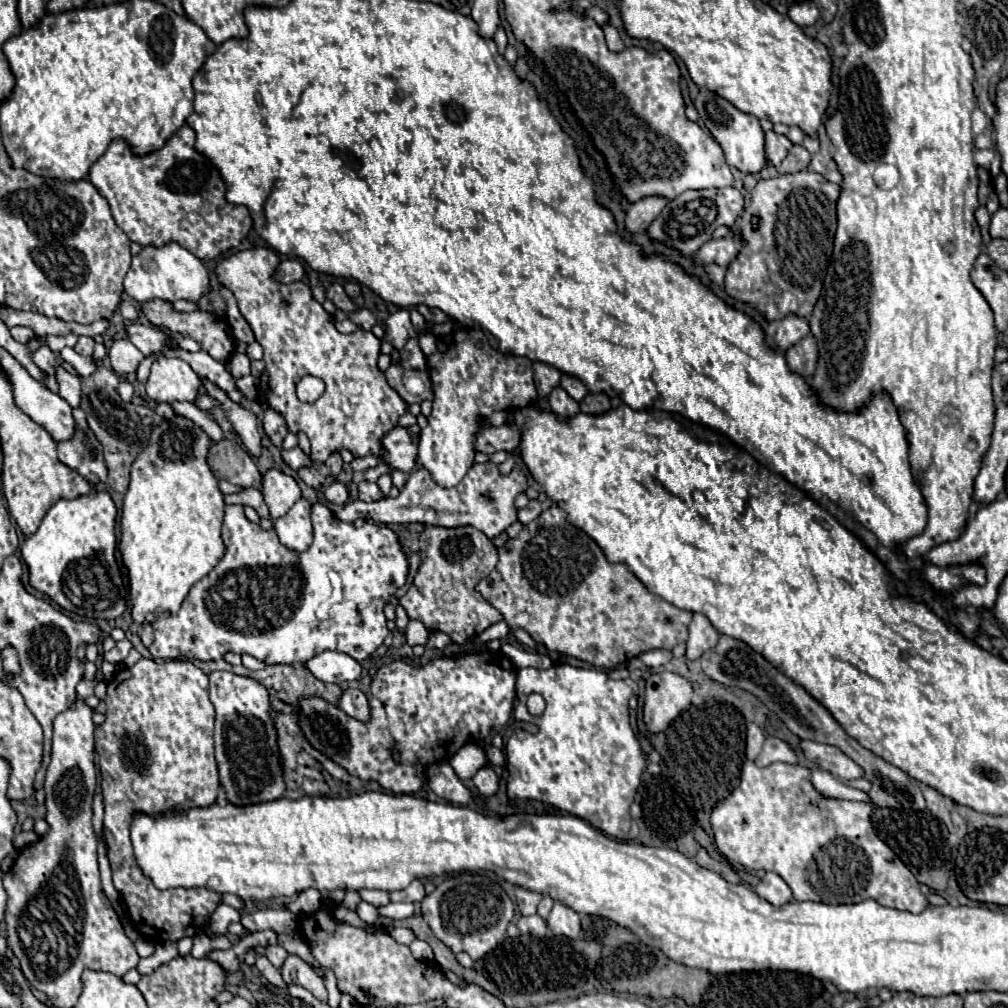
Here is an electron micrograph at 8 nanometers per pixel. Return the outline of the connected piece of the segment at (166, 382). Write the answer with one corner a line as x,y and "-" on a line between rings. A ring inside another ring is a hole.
161,357
151,365
151,375
145,383
147,397
155,403
195,401
201,379
181,359

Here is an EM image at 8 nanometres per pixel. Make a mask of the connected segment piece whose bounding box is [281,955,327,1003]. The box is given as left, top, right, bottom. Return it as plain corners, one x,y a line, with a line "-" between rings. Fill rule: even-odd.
297,955
287,957
287,961
283,963
283,969
281,969
281,975
287,985
295,983
295,985
307,989
309,993
313,993
313,997
319,999
321,1003
327,1003
327,989
323,985
323,979
311,969
309,963
299,959

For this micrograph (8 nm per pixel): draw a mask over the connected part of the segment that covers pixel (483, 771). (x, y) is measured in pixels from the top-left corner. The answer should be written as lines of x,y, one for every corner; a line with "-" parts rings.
481,767
471,781
473,781
473,785
477,787
477,791
483,797
493,797
497,793
499,781
497,781
497,775
495,775
495,771
491,767

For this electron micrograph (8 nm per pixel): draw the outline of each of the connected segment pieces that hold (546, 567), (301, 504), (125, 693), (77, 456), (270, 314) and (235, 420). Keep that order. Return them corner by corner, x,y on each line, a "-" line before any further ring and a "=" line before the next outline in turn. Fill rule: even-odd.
557,505
545,509
537,519
525,525
517,537
505,541
497,553
497,567
477,583
477,591
503,615
511,629
519,627
527,631
549,651
559,651
591,665
613,669
639,657
643,651
673,649
677,643
687,641
687,627
693,613
653,595
625,565
609,563
599,545
587,533
573,527
567,521
565,511
=
299,499
287,515
275,521
275,531
279,541
289,547
291,551
307,551
313,543
313,529
311,529
311,503
307,499
=
139,659
131,669
121,669
107,683
107,711
105,723
95,727
95,751
99,755
101,771
101,793
105,805
105,839
109,845
109,861
113,869
115,889
121,893
123,903
127,905
133,925
145,935
151,935
151,941
179,941
181,937
195,937
205,931
207,917
219,903
219,895
209,889
167,889
159,891
153,883
141,873
135,863
133,847
129,839
129,823
133,813
163,813
169,809
193,809
215,803
219,791
217,763
213,757
213,721
215,711
209,701
209,679
195,667
191,661
163,661
155,663
153,659
=
73,409
73,417
75,417
77,431
71,437
71,441
57,443
59,461
71,467
73,471
81,473
93,485
107,483
107,465
103,459
101,443
89,429
85,413
81,409
=
255,247
247,251
237,251
225,259
221,259
215,267
215,275
219,277
221,285
231,289
235,293
235,299
239,303
239,309
243,317
249,321
257,343
263,347
265,355
265,371
259,377
259,395
265,399
275,413
283,415
287,421
287,427
291,433
305,433
311,441
311,461
315,465
323,465
327,457
333,451
339,449
349,449
353,457
363,457
363,455
381,455
381,437
397,427
397,419
407,413
405,401
393,391
385,375
377,367
377,357
379,357
379,347
381,341
365,329
357,329
351,335
339,333
335,329
333,315
329,315
311,295
311,289
297,281
291,285
283,285
271,279
279,265
279,257
273,249
267,247
-
305,375
315,375
323,379
325,383
325,393
319,397
315,403
301,403
295,395
295,385
299,383
301,377
=
203,379
203,385
207,389
207,393
211,397
215,397
221,405
223,405
223,411
225,415
229,417
229,421
233,423
233,429
239,433
239,437
243,439
247,451
253,455
253,457
259,457
261,455
261,437
259,437
259,431
257,431
257,421
255,421
255,415
247,409
243,409
239,403
233,403
225,391
221,391
219,387
215,387
213,383
209,383
207,379

